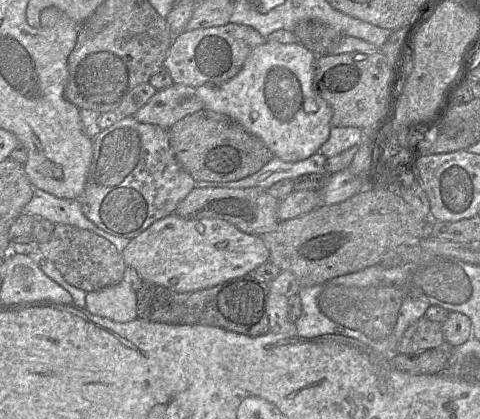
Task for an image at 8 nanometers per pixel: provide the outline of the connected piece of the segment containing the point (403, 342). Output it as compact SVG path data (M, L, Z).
M422 317L412 323L398 342L398 354L414 354L445 344L441 323Z

